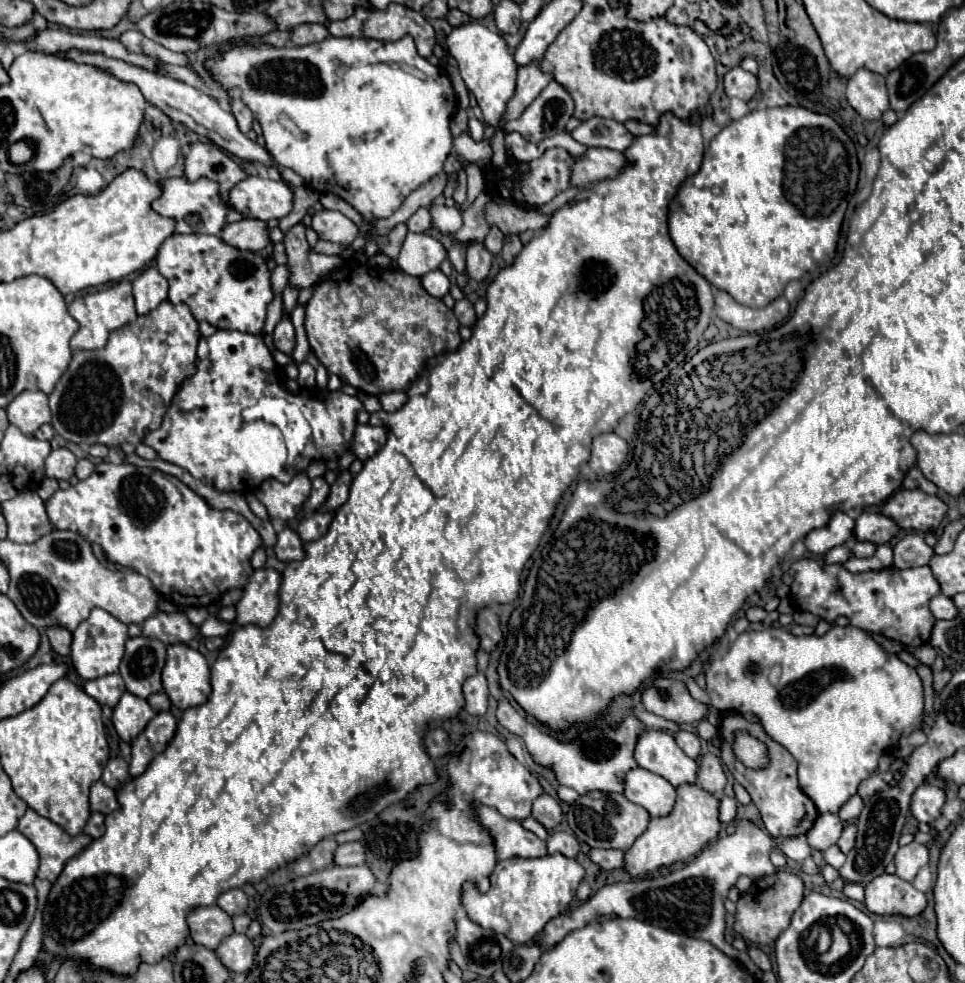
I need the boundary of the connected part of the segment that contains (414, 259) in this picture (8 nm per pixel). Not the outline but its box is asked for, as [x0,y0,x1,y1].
[397,233,447,277]

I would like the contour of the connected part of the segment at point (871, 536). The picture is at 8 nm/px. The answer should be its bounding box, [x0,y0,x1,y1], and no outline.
[853,513,899,545]

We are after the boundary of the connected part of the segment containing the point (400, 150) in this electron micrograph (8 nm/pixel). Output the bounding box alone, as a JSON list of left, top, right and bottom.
[203,35,457,221]

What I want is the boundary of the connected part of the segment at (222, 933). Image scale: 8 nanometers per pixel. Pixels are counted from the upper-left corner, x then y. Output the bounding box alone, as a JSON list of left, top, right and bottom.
[187,905,233,951]

